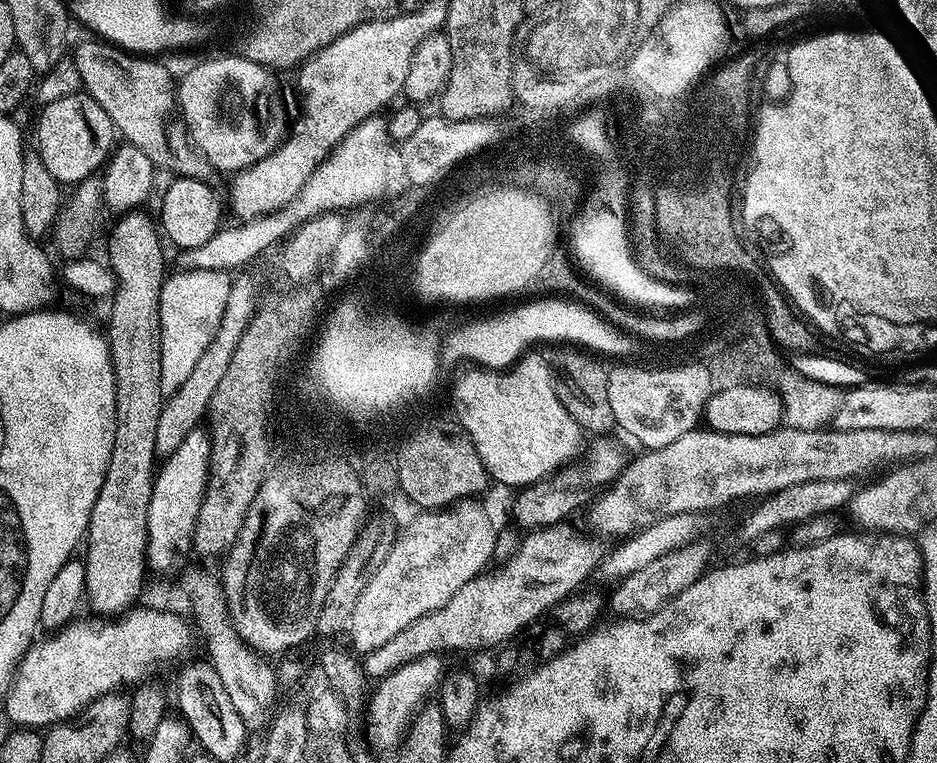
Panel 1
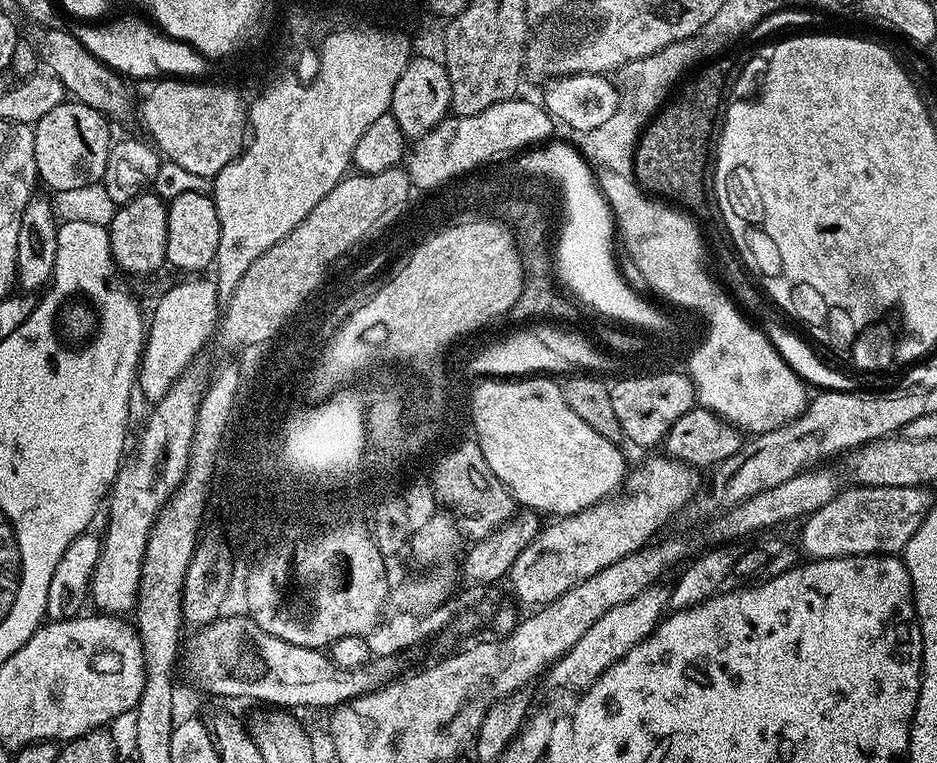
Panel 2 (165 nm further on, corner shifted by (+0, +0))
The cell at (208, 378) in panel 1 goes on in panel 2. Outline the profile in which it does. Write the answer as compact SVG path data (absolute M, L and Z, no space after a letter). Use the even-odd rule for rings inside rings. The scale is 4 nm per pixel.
M397 166L377 176L349 175L341 180L334 190L330 190L330 194L326 194L326 198L322 198L322 202L318 202L318 206L314 206L314 210L310 210L310 214L306 214L306 218L302 218L302 222L298 222L298 226L294 226L294 230L290 230L286 238L282 238L277 244L270 246L270 250L263 252L252 263L250 270L242 274L238 290L226 302L218 322L218 340L220 336L221 346L248 350L266 341L276 331L277 325L300 304L301 297L320 280L321 272L324 272L325 264L328 264L329 260L339 261L339 252L348 248L353 241L360 240L361 237L366 237L375 229L381 229L383 225L388 224L389 220L400 212L405 200L405 181L401 177L403 170L403 167Z

